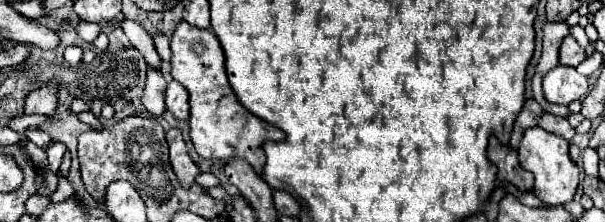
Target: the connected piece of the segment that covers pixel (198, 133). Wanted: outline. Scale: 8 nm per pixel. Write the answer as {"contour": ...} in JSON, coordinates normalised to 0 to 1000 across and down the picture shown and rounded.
{"contour":[[[306,95],[296,104],[293,140],[283,167],[283,239],[286,239],[283,347],[312,410],[312,464],[316,464],[312,563],[322,680],[336,716],[362,716],[362,725],[379,725],[385,707],[405,716],[418,752],[418,770],[428,797],[435,797],[438,752],[435,644],[464,635],[471,626],[471,599],[455,563],[445,563],[441,545],[421,527],[395,464],[375,365],[372,257],[352,140],[312,122],[312,104]]]}

